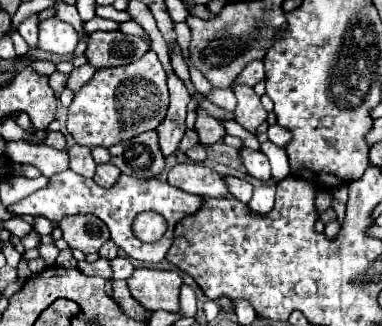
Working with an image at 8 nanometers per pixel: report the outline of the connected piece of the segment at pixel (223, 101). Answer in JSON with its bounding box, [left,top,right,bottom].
[210,88,236,112]

